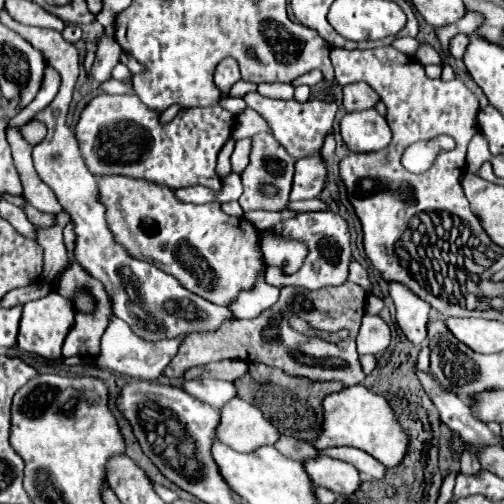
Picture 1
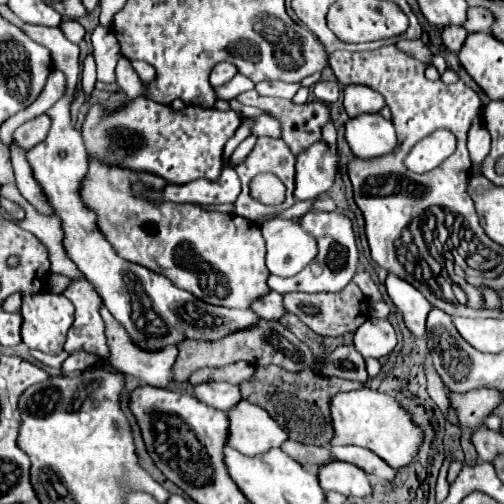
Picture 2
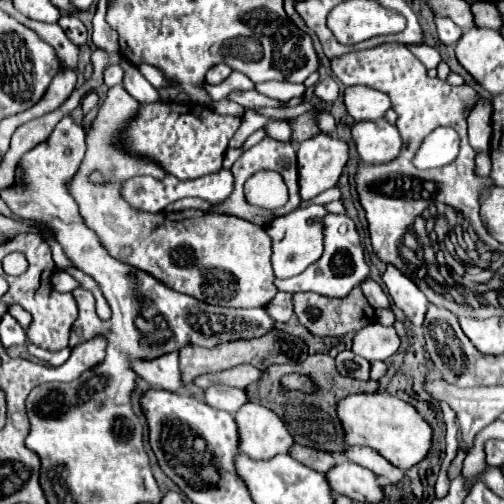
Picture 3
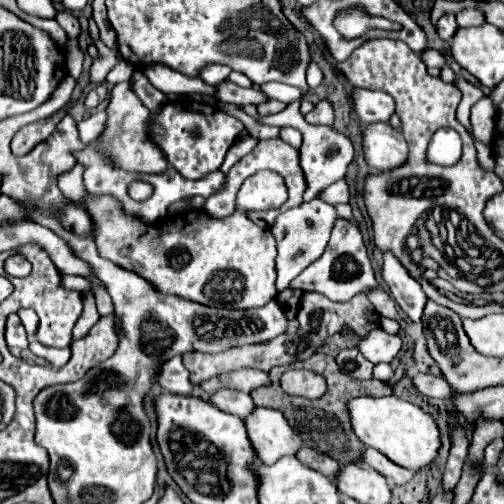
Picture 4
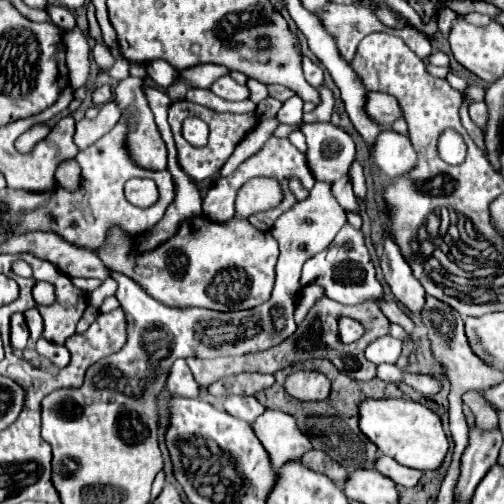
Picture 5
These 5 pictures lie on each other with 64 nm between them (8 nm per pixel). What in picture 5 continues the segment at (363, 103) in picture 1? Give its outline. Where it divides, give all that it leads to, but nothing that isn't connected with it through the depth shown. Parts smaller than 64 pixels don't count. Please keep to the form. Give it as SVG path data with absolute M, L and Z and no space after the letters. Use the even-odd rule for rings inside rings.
M368 92L364 110L374 122L378 122L382 126L390 126L396 118L402 116L398 100L394 100L394 96L390 96L390 94L382 94L382 92Z

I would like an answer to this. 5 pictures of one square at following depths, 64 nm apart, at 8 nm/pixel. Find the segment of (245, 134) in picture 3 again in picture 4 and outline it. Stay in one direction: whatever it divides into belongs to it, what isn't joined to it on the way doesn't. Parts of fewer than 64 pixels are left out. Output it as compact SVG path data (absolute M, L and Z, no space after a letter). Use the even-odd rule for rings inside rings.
M292 102L286 106L286 110L278 112L278 114L272 114L261 117L257 112L256 106L244 106L246 114L253 116L254 119L262 125L284 127L290 126L298 128L304 136L304 142L300 146L300 166L304 170L304 180L306 180L306 192L304 192L304 202L310 202L314 196L318 196L322 190L326 190L330 184L334 184L336 180L342 180L346 170L348 170L348 164L352 162L354 158L354 148L350 144L350 140L336 132L334 128L328 128L328 126L312 126L308 124L304 118L300 118L298 114L298 104Z

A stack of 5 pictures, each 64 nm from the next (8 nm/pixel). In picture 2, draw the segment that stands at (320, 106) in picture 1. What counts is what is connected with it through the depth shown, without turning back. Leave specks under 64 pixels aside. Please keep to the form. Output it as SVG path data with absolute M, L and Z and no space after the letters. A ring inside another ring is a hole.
M256 90L240 94L238 100L246 106L256 106L256 108L268 112L274 120L278 120L280 122L280 138L288 144L288 148L294 156L298 156L306 148L310 148L312 144L320 142L322 140L322 128L324 128L324 124L330 122L330 106L320 102L320 100L312 100L312 102L306 102L306 104L294 104L292 100L260 96Z

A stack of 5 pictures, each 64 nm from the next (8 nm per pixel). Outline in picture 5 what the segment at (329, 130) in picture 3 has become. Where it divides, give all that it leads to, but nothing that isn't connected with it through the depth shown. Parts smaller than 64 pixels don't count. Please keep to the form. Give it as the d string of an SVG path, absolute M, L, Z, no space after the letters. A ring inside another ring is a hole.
M320 86L320 104L312 112L304 114L304 122L330 122L332 110L334 110L332 92L326 86Z

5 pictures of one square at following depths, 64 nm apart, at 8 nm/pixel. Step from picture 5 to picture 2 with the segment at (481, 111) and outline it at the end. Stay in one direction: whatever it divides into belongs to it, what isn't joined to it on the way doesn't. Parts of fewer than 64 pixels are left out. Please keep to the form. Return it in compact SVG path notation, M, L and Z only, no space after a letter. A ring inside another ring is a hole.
M480 114L474 118L474 124L468 134L468 152L470 152L472 168L478 168L490 152L490 136L480 120Z

